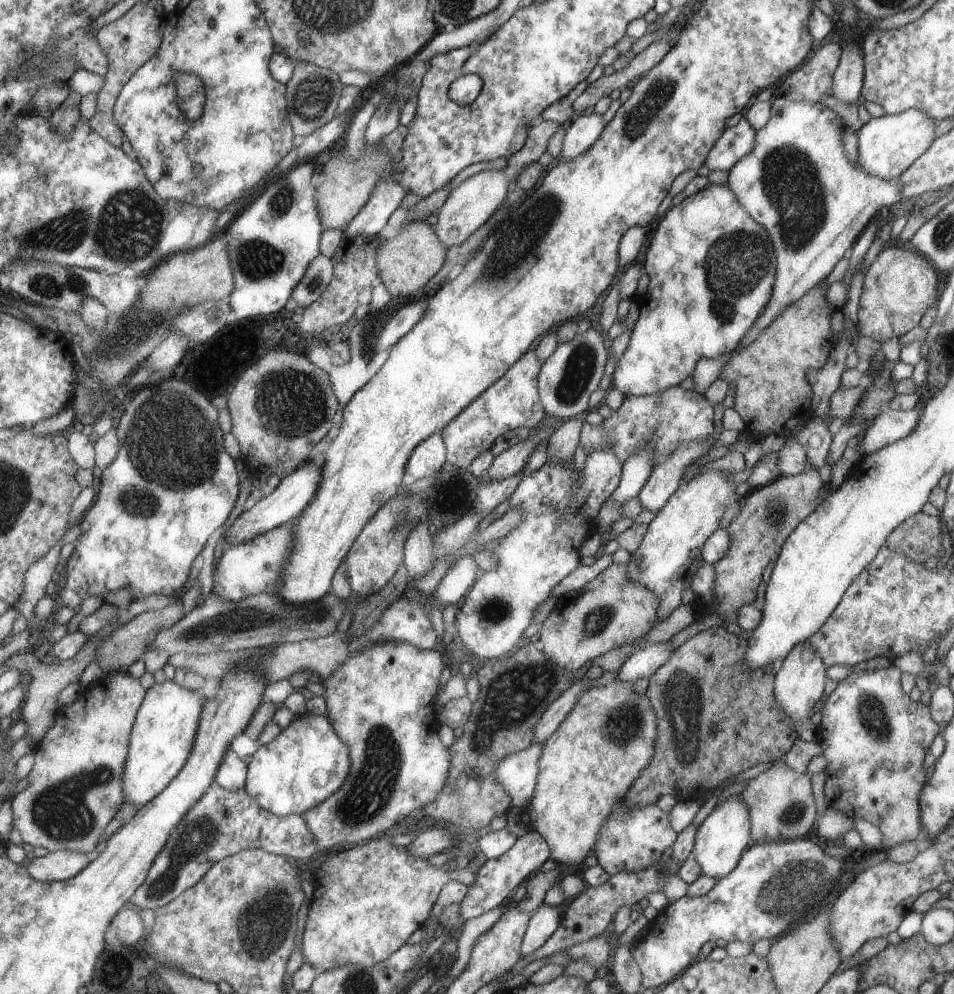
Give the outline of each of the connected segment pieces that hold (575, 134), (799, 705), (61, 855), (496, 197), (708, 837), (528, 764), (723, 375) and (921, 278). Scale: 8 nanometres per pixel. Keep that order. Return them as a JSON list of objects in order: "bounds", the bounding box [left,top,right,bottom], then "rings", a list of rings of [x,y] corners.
[{"bounds":[560,113,606,160],"rings":[[[592,113],[588,116],[575,116],[566,125],[560,158],[570,160],[585,153],[600,138],[604,128],[606,125],[604,125],[602,114]]]},{"bounds":[775,640,826,741],"rings":[[[810,640],[797,644],[791,654],[782,659],[775,671],[775,696],[784,712],[795,721],[798,738],[803,741],[816,741],[816,727],[812,723],[812,715],[816,702],[824,696],[824,680],[826,680],[825,661],[819,651],[810,644]]]},{"bounds":[26,850,90,882],"rings":[[[64,850],[34,857],[26,869],[40,882],[60,882],[76,876],[88,864],[90,861],[84,852]]]},{"bounds":[432,170,508,247],"rings":[[[483,170],[466,178],[449,192],[446,202],[438,210],[438,222],[432,226],[440,240],[447,247],[462,244],[470,238],[494,212],[498,211],[508,192],[508,182],[504,180],[502,170]]]},{"bounds":[692,794,753,881],"rings":[[[734,794],[714,807],[708,817],[698,826],[692,855],[706,876],[719,881],[735,870],[744,851],[753,843],[751,810],[748,809],[747,802],[742,800],[741,794]]]},{"bounds":[496,742,546,808],"rings":[[[546,742],[531,744],[523,751],[500,760],[496,768],[496,784],[500,784],[504,792],[510,796],[510,807],[522,808],[531,801],[538,782],[538,772],[540,772],[538,764],[544,746]]]},{"bounds":[720,279,834,477],"rings":[[[826,279],[802,299],[786,308],[760,336],[735,353],[720,372],[720,380],[728,382],[728,388],[735,387],[734,409],[746,426],[759,427],[767,435],[785,437],[785,443],[778,452],[779,466],[783,477],[800,474],[806,470],[806,451],[792,438],[792,430],[804,426],[814,416],[812,408],[812,386],[806,378],[808,370],[824,368],[830,348],[834,344],[830,330],[830,304],[827,300]]]},{"bounds":[857,246,938,343],"rings":[[[884,246],[870,264],[864,276],[864,288],[860,296],[857,330],[862,336],[868,336],[880,343],[901,338],[912,330],[938,300],[938,282],[936,270],[920,254],[892,246]]]}]

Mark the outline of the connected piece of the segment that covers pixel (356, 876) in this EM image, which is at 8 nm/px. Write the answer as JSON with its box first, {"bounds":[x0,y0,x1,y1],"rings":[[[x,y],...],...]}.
{"bounds":[302,836,476,973],"rings":[[[383,836],[368,840],[355,848],[338,852],[336,856],[323,862],[317,868],[316,885],[313,890],[308,919],[302,927],[302,944],[305,962],[316,968],[317,973],[347,964],[372,966],[390,959],[398,948],[408,942],[414,932],[428,919],[432,907],[442,892],[442,888],[452,881],[460,881],[466,886],[476,880],[472,870],[437,867],[426,856],[416,856],[408,852],[406,846],[393,845],[392,837]]]}

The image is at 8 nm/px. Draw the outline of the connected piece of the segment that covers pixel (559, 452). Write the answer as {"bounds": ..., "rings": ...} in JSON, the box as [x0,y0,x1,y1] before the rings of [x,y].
{"bounds":[545,417,585,462],"rings":[[[578,417],[563,419],[562,426],[548,440],[545,453],[548,462],[573,460],[584,423],[585,421]]]}

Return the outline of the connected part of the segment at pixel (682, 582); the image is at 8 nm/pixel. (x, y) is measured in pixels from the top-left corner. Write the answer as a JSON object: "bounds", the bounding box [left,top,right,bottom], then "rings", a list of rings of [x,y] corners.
{"bounds":[626,470,738,621],"rings":[[[706,470],[705,473],[682,482],[664,508],[661,508],[650,521],[640,546],[631,554],[626,564],[628,576],[636,584],[651,589],[660,598],[660,621],[666,620],[682,604],[682,592],[691,586],[695,572],[705,563],[702,555],[703,544],[720,529],[720,518],[724,518],[726,502],[730,502],[728,498],[735,495],[738,487],[730,477],[730,472],[724,470]]]}

